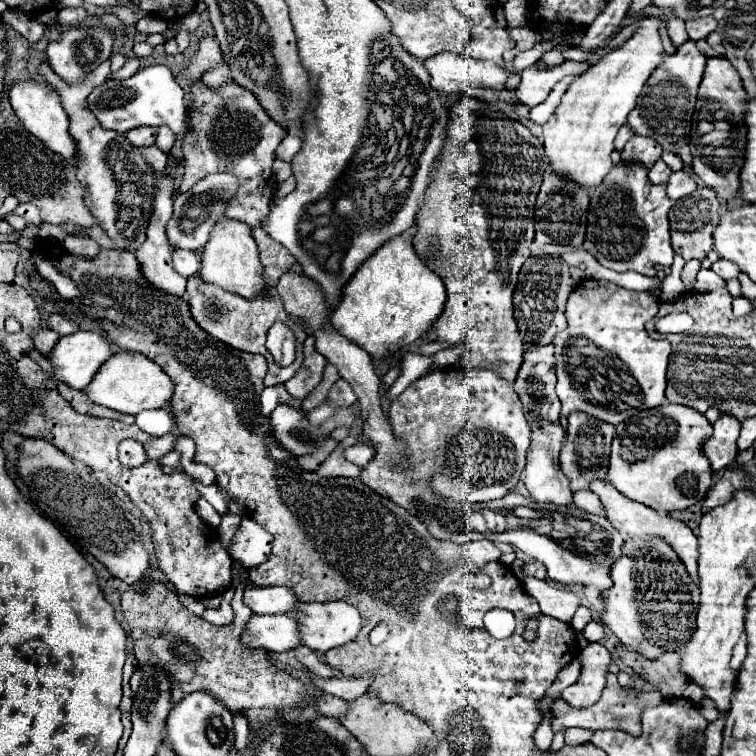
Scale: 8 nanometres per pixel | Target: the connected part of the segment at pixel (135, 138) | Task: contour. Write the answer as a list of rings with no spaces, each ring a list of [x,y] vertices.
[[[137,127],[137,129],[127,131],[125,137],[127,137],[129,143],[135,145],[135,147],[149,147],[149,145],[155,145],[157,129],[155,129],[155,127]]]

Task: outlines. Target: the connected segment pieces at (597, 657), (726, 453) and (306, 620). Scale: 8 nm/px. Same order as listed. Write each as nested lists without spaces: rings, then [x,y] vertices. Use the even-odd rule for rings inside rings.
[[[589,643],[581,649],[579,661],[583,663],[579,681],[563,691],[563,699],[571,707],[589,707],[599,700],[601,691],[605,689],[613,657],[601,643]]]
[[[723,415],[713,423],[713,435],[703,445],[713,473],[721,473],[733,463],[739,451],[737,449],[739,429],[741,429],[741,423],[733,415]]]
[[[347,601],[303,603],[297,611],[303,645],[315,651],[329,651],[357,639],[361,631],[361,615]]]

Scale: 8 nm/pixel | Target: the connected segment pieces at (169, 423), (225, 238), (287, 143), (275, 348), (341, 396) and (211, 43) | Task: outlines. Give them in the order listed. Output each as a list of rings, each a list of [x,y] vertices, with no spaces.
[[[155,409],[155,411],[143,411],[137,415],[137,425],[141,431],[149,435],[165,435],[171,431],[175,423],[175,417],[171,415],[171,409]]]
[[[219,219],[217,225],[211,229],[209,241],[201,253],[201,271],[199,275],[215,285],[221,285],[225,291],[237,293],[245,299],[257,299],[265,293],[265,279],[263,279],[263,265],[259,261],[257,245],[251,237],[251,231],[245,223],[235,219]]]
[[[289,135],[289,137],[285,137],[285,139],[281,141],[281,145],[277,147],[275,157],[277,157],[277,159],[283,159],[283,161],[287,161],[287,163],[291,163],[293,157],[299,153],[299,149],[301,149],[301,139],[295,137],[295,135]]]
[[[275,321],[267,335],[267,349],[279,367],[287,367],[295,361],[295,333],[283,321]]]
[[[339,379],[339,383],[331,387],[327,401],[333,405],[353,405],[357,401],[357,395],[353,393],[351,385],[345,379]]]
[[[205,37],[199,41],[199,51],[195,53],[195,57],[191,59],[191,63],[185,69],[185,75],[193,81],[199,81],[201,75],[211,69],[213,65],[217,65],[221,61],[221,49],[219,43],[213,37]]]

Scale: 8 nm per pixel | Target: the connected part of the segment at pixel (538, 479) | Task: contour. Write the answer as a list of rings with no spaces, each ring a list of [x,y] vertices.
[[[533,413],[527,415],[527,421],[533,427],[533,433],[531,433],[531,449],[527,453],[527,467],[523,473],[525,487],[537,503],[553,503],[559,507],[567,507],[573,503],[573,493],[569,489],[569,479],[559,469],[559,449],[561,449],[561,439],[565,429],[563,425],[555,425],[547,421],[539,423]]]

